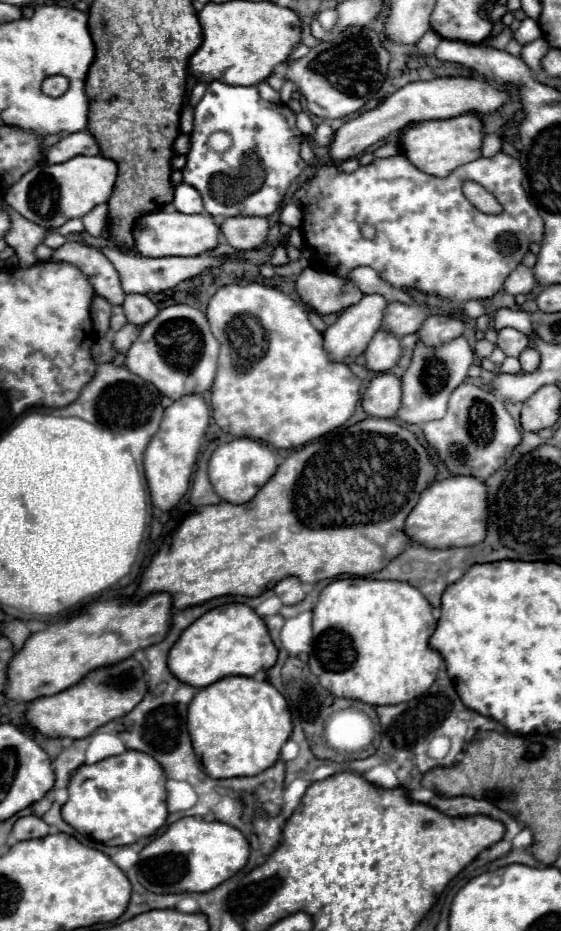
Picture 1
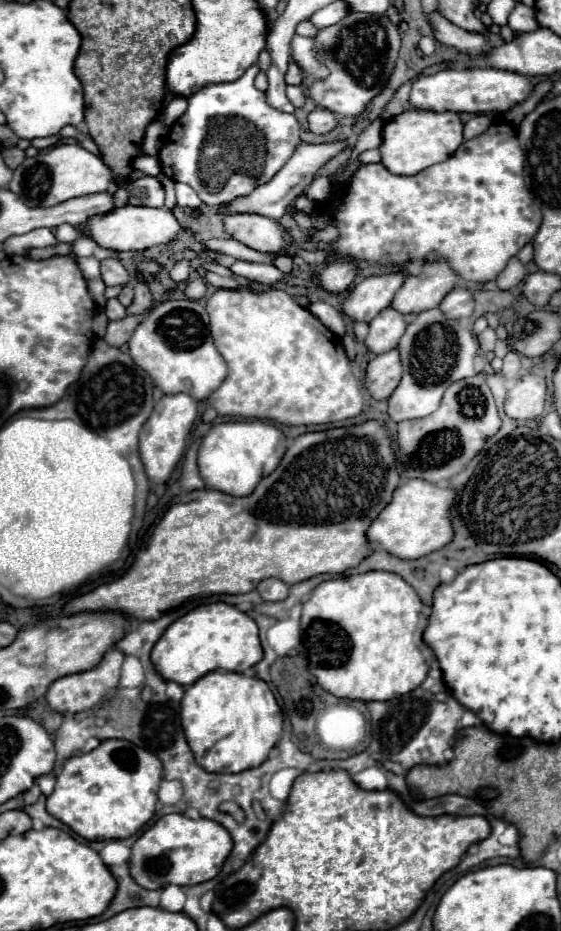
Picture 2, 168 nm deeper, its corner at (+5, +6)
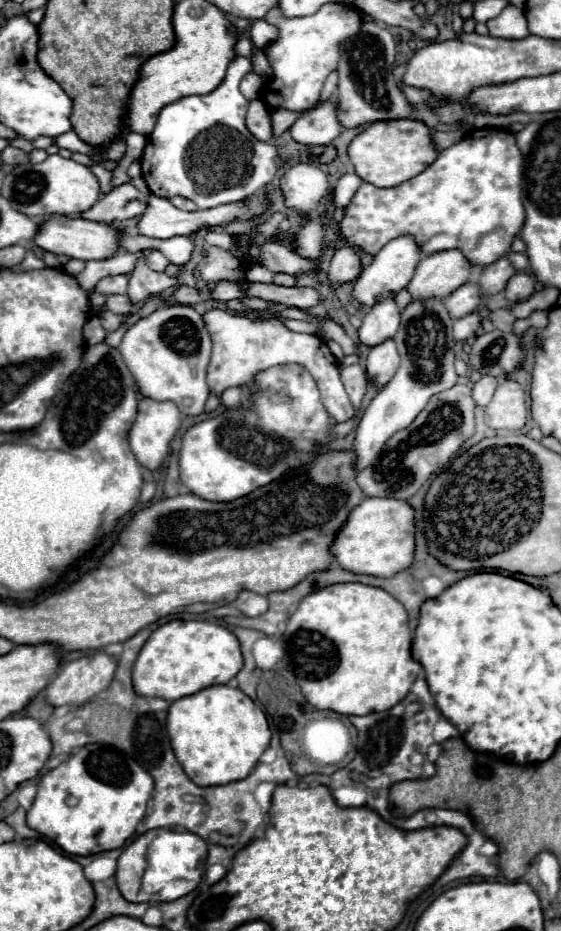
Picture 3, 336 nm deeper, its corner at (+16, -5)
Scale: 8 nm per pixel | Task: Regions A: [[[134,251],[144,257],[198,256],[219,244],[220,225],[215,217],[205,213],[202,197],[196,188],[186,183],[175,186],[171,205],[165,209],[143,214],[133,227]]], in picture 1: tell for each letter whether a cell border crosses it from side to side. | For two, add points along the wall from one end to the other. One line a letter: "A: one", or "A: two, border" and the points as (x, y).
A: two, border (168, 207), (187, 214), (204, 213)

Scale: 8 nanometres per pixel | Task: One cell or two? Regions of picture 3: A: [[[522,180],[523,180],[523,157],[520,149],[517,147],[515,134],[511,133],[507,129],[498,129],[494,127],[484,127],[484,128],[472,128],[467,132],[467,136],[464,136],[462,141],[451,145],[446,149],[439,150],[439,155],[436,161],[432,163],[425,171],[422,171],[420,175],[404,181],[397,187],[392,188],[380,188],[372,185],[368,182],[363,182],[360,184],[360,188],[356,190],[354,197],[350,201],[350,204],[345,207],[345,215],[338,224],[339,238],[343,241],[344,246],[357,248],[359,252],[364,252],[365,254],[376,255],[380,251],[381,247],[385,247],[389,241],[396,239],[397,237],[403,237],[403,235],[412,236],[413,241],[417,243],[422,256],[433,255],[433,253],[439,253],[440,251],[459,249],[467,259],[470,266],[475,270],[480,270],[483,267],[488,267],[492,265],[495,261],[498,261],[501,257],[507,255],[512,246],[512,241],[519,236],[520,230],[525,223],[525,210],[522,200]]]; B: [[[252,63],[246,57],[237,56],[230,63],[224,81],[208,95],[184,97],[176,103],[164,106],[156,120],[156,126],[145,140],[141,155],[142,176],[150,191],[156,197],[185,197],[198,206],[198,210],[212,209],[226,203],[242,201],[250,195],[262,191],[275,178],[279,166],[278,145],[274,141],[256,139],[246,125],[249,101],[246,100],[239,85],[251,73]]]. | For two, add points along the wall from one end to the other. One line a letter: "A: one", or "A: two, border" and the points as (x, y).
A: one
B: one

